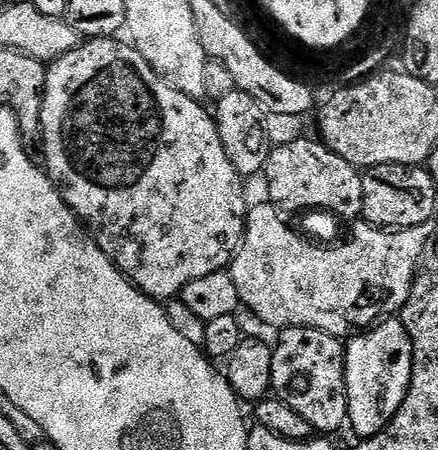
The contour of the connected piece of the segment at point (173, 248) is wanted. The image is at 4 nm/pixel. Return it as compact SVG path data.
M120 38L91 39L82 42L71 53L53 60L45 72L45 96L43 97L43 113L41 114L40 142L45 143L44 170L49 179L57 187L65 204L77 215L87 228L88 234L107 253L107 257L120 269L127 278L140 289L143 294L158 301L173 301L181 294L181 290L191 281L199 281L199 277L207 277L207 273L226 270L232 264L233 256L241 247L241 239L245 235L245 187L243 177L231 165L227 152L223 149L223 141L219 141L217 120L201 108L196 99L179 93L170 83L157 75L145 58L128 42Z

